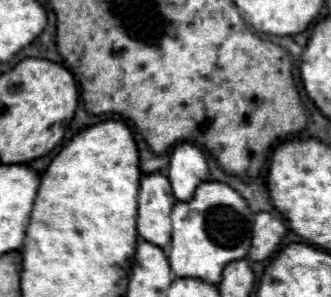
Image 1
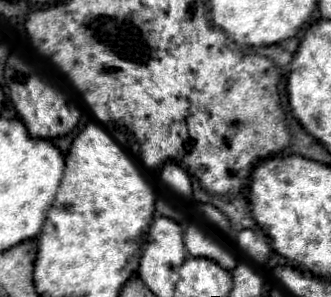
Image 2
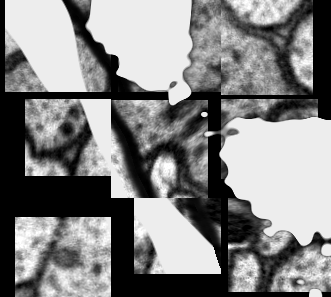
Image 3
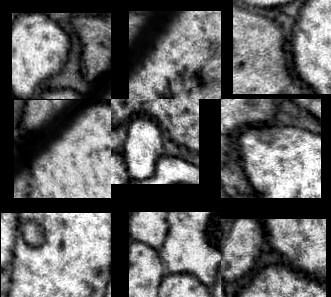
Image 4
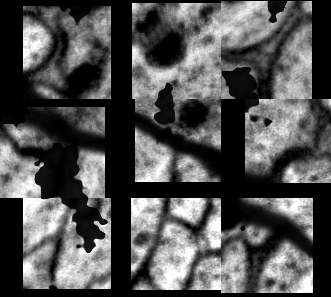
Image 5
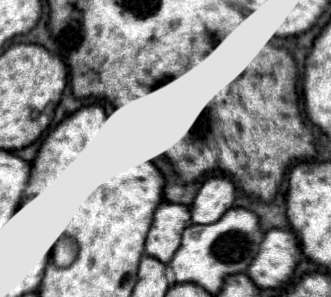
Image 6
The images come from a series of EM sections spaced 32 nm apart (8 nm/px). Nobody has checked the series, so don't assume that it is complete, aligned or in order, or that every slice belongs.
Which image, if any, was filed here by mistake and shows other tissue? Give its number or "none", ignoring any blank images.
none

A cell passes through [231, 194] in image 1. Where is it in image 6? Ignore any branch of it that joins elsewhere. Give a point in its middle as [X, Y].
[215, 248]

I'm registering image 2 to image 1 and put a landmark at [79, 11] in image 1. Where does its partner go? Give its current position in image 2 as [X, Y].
[58, 36]

